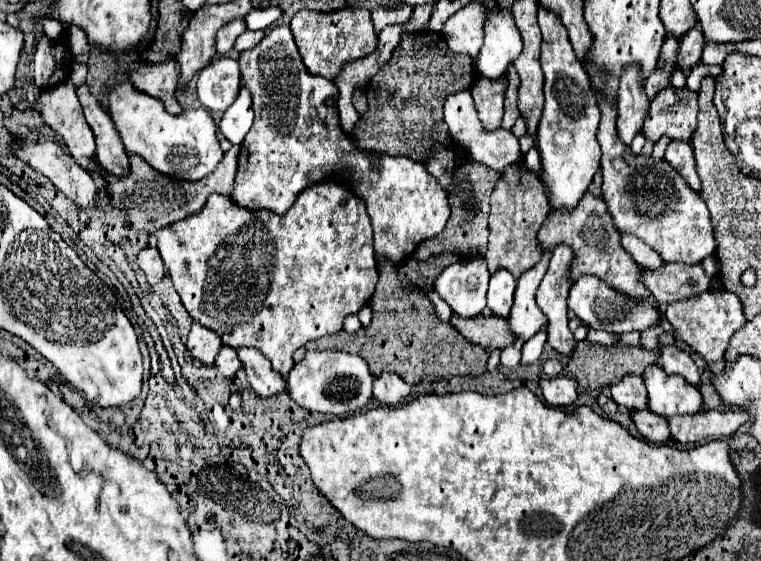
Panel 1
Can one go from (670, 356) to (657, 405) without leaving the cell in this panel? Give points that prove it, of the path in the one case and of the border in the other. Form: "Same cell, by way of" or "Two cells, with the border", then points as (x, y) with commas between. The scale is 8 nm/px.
Two cells, with the border (659, 364), (660, 367), (664, 369), (666, 373), (669, 373), (670, 375), (684, 377), (684, 379), (689, 384), (692, 384), (694, 387), (699, 388)

